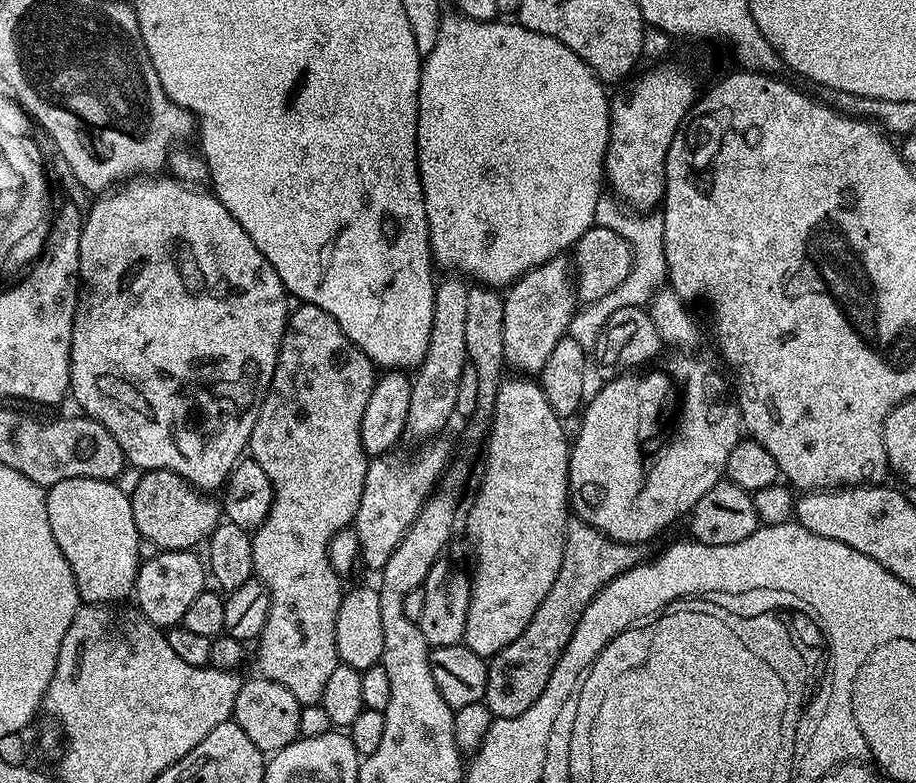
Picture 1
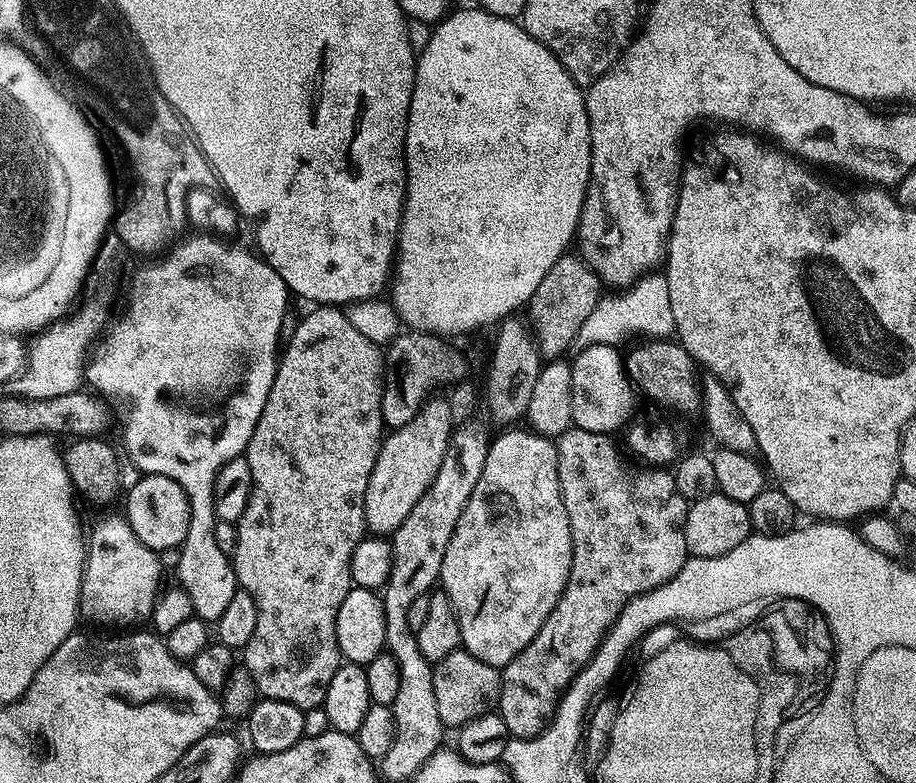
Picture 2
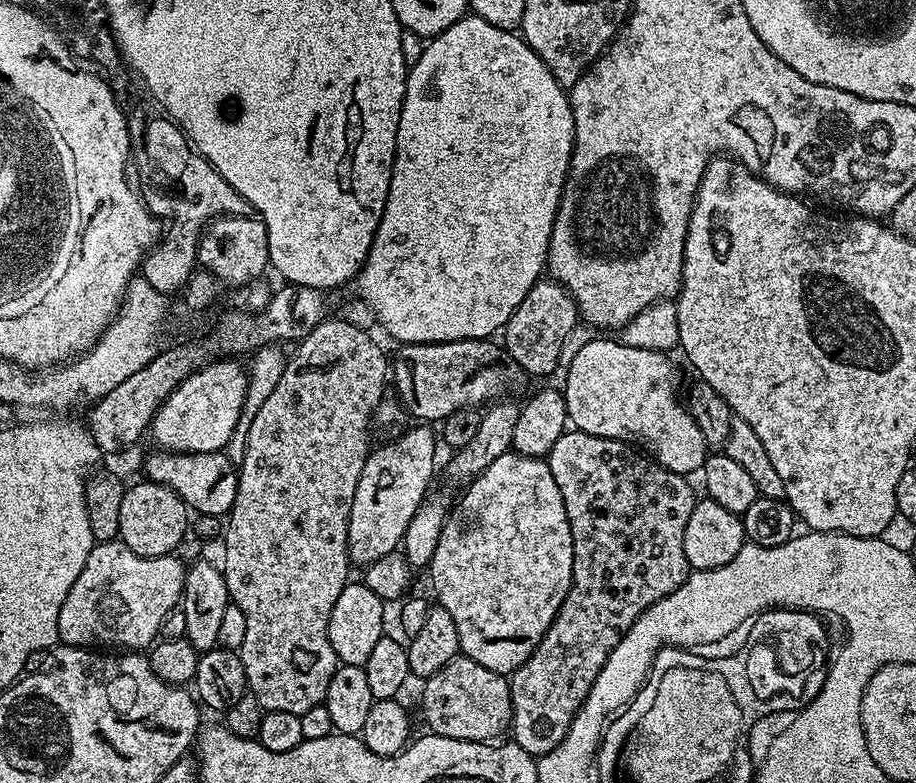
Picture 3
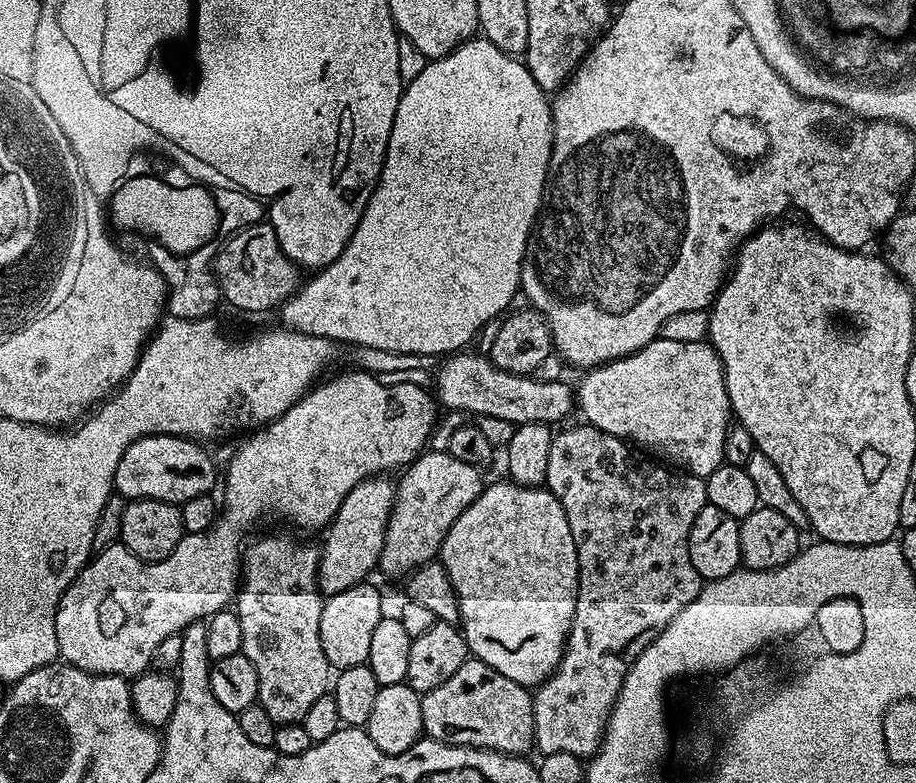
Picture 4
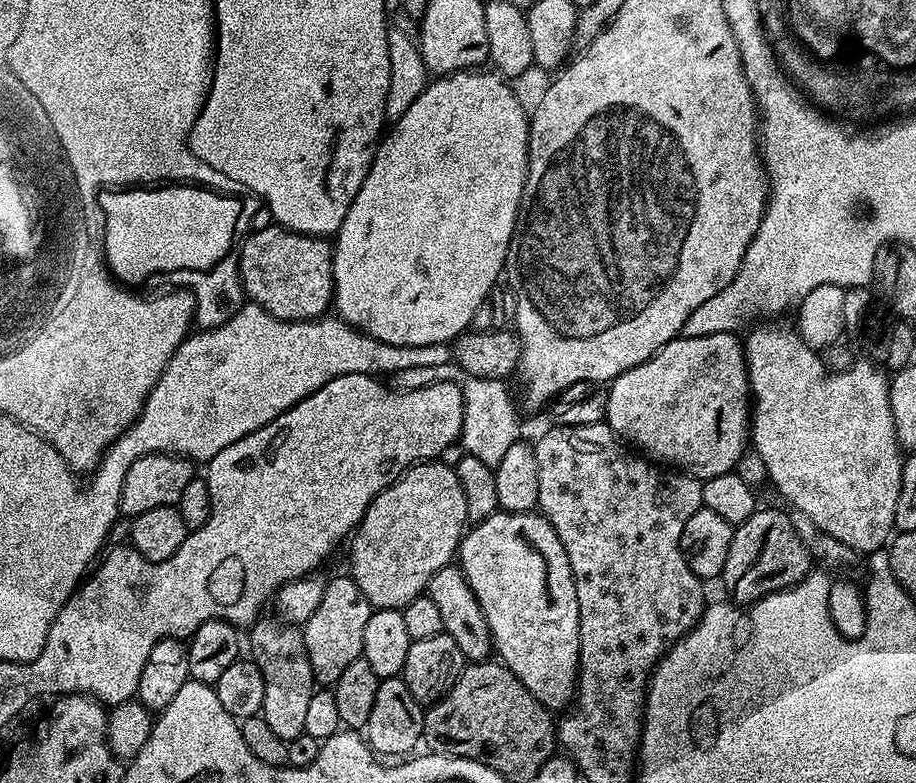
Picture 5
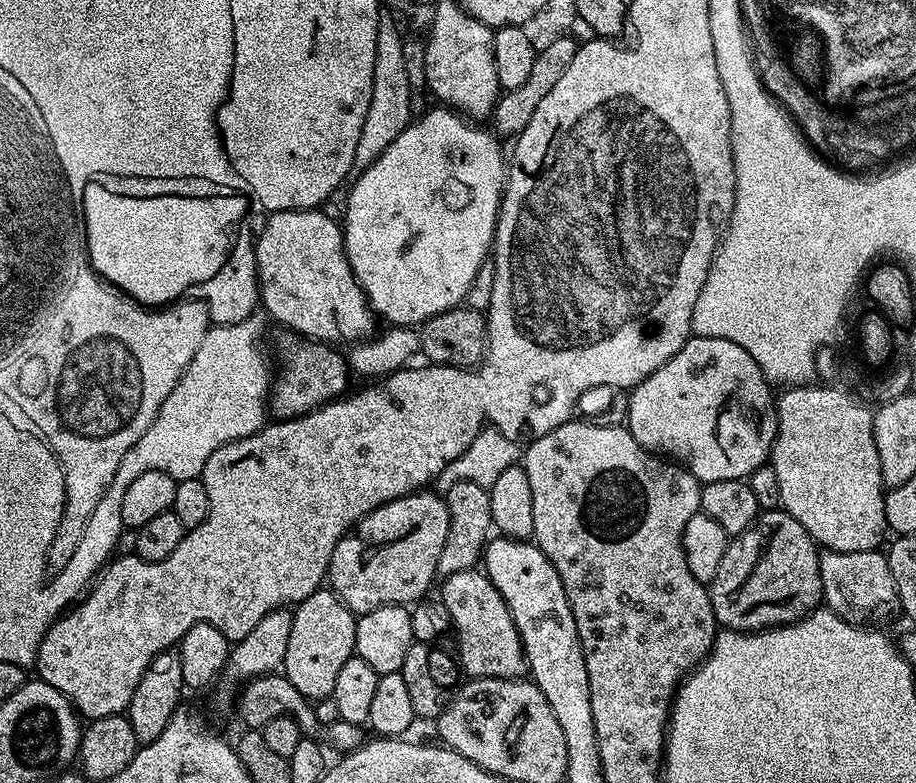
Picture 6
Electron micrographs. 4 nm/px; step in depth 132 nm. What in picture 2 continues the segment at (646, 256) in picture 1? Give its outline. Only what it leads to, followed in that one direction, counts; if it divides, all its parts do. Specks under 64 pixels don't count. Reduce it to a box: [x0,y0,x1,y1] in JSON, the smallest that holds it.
[576,274,675,347]

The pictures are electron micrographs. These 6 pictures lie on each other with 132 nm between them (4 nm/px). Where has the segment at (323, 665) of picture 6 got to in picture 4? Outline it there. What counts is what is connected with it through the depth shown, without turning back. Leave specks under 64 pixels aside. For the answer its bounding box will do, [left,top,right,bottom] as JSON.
[320,582,386,670]

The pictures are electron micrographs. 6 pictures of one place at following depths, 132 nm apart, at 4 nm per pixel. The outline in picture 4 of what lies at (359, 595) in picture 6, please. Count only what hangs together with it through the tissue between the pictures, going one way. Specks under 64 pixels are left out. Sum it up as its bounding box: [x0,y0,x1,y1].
[379,450,482,576]

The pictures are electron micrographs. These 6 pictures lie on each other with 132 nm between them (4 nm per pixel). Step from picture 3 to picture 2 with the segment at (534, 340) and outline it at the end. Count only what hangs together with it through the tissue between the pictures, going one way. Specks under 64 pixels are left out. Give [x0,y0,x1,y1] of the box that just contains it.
[530,254,601,361]

